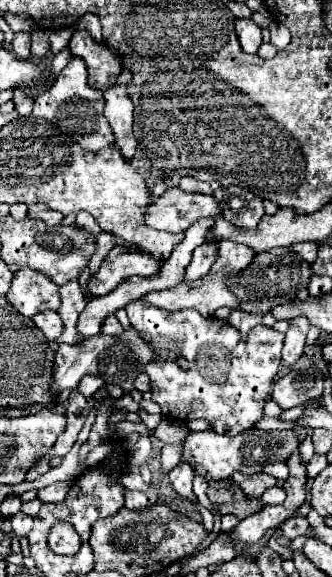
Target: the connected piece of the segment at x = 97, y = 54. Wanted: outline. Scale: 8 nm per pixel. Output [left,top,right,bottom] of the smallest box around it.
[69,31,121,91]

